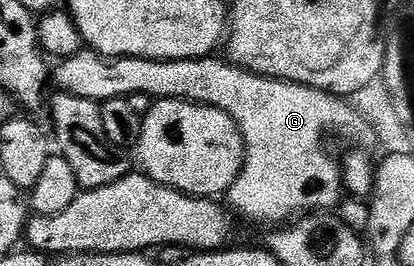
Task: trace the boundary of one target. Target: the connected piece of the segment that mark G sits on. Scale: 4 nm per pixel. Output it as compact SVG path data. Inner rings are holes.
M84 50L68 56L59 69L54 69L53 84L59 92L67 92L77 98L102 102L126 100L133 94L145 94L155 100L192 100L194 104L208 104L225 110L241 130L243 139L243 169L225 194L226 203L236 217L251 224L286 226L304 216L323 214L338 209L345 196L343 173L338 159L327 153L323 139L336 132L347 136L359 124L360 113L350 108L346 99L330 96L304 84L288 84L285 80L271 80L267 76L254 76L244 68L237 68L226 59L205 60L146 60L136 56L104 58L98 52Z

